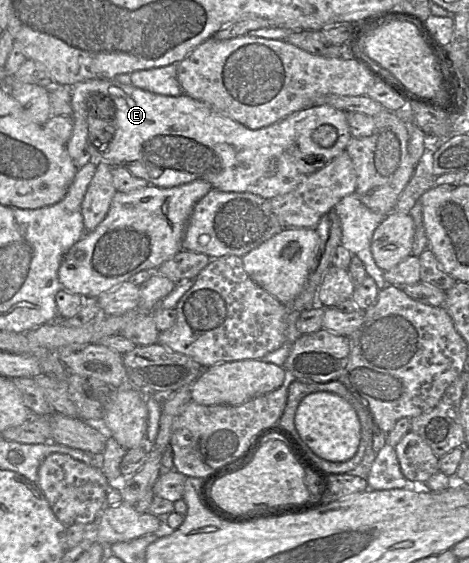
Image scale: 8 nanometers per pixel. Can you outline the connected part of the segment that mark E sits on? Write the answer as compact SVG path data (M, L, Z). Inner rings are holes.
M91 79L75 84L71 91L71 104L72 116L81 116L87 123L90 162L124 167L149 185L164 188L201 179L209 182L212 189L250 192L272 199L294 190L306 176L328 165L346 150L352 139L347 112L326 104L306 107L259 129L250 129L184 93L178 96L160 95L115 79ZM322 125L331 125L336 129L336 141L329 148L319 146L312 139L313 131Z

